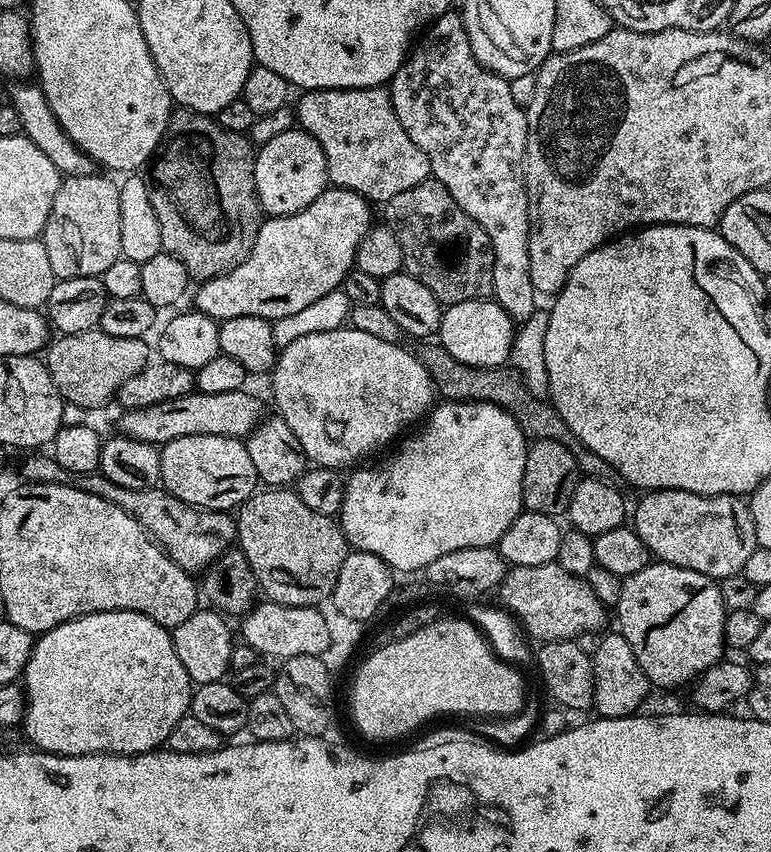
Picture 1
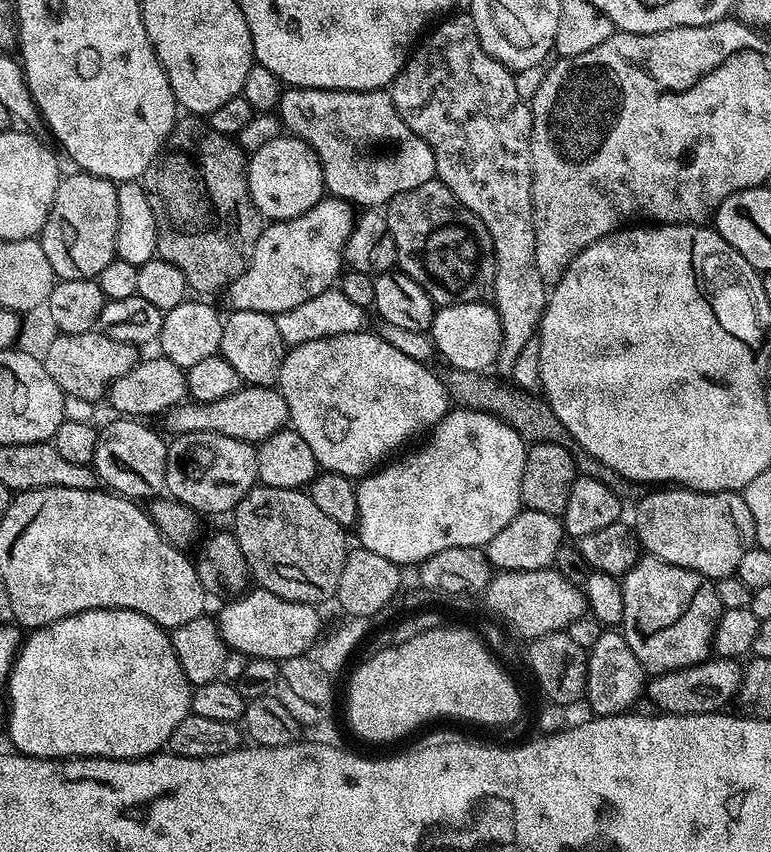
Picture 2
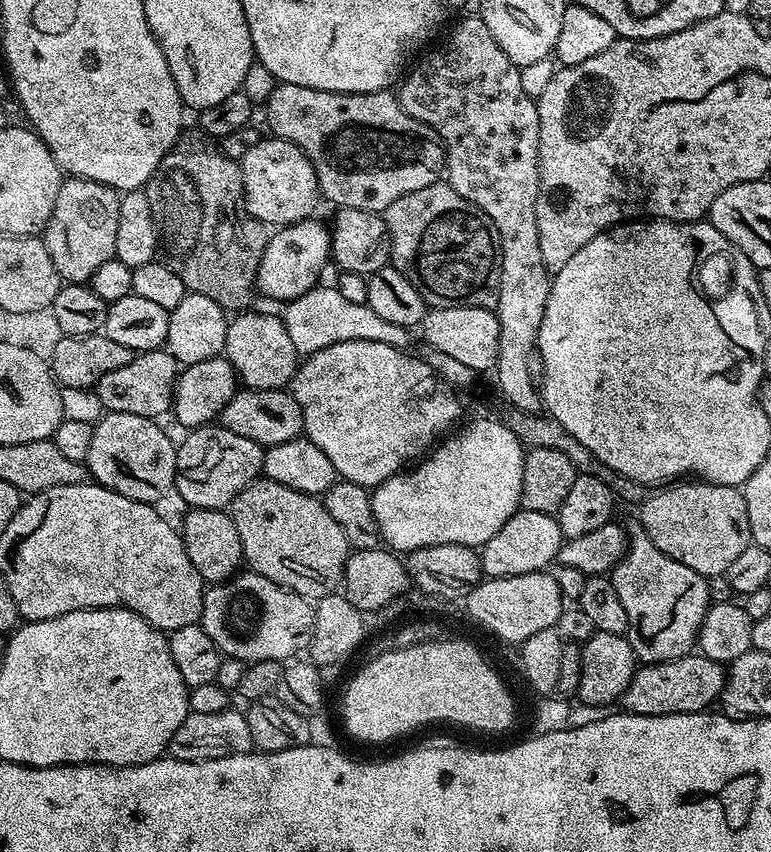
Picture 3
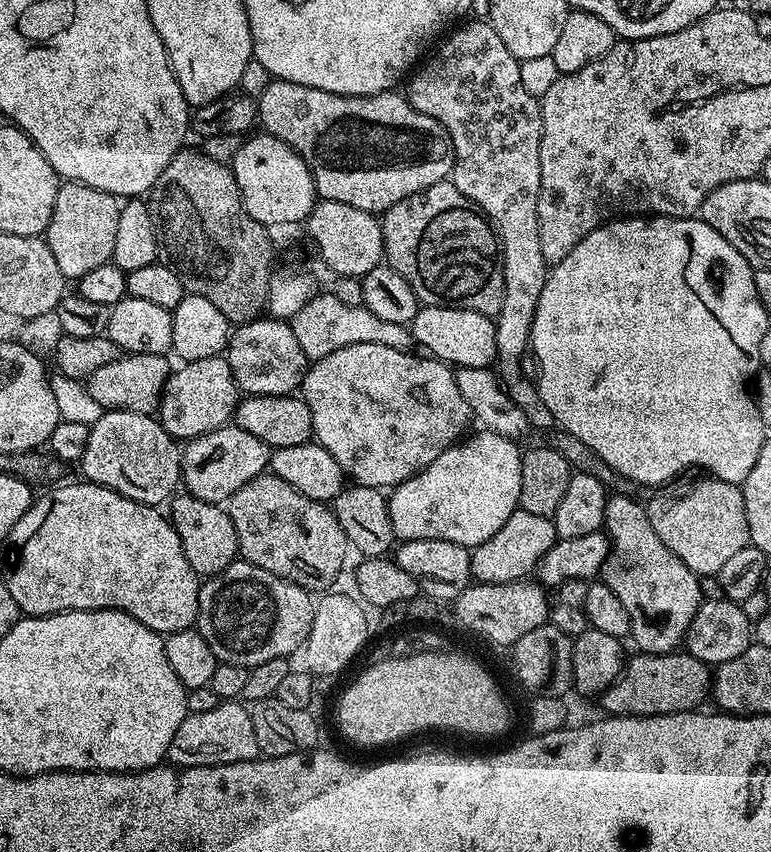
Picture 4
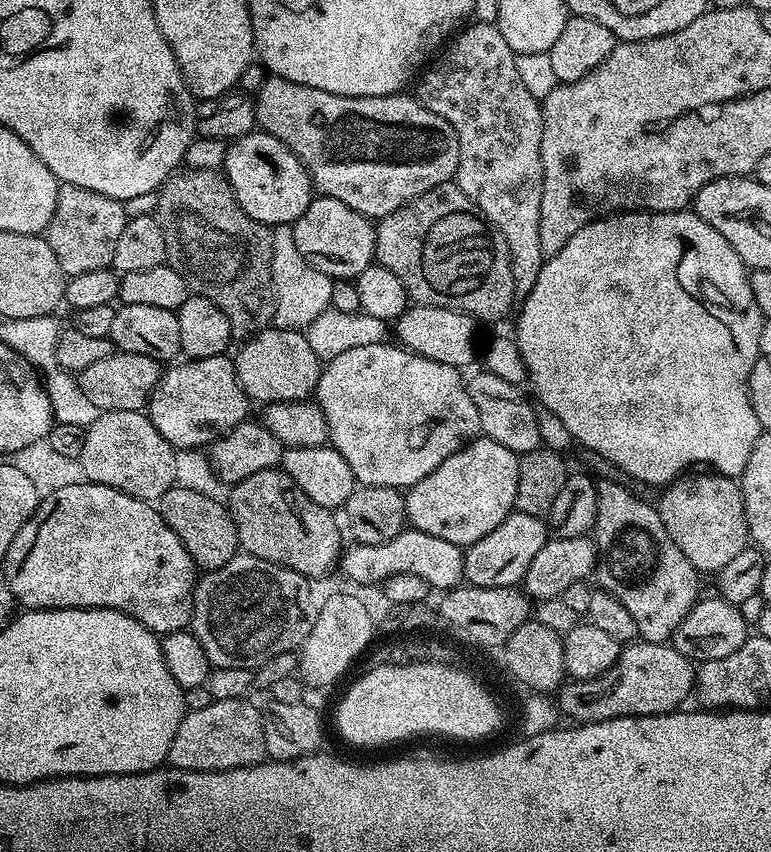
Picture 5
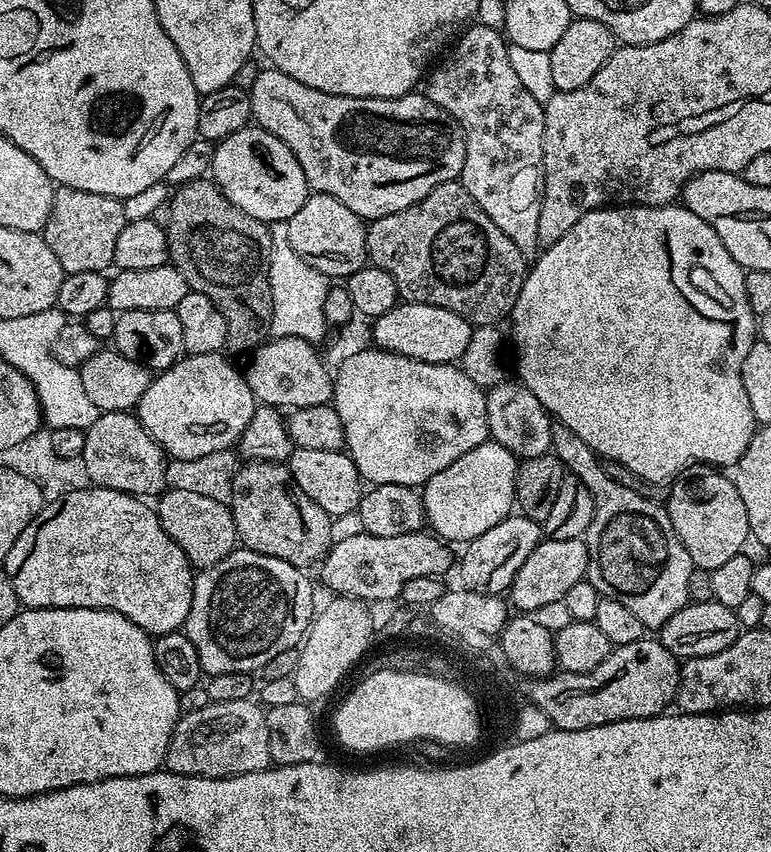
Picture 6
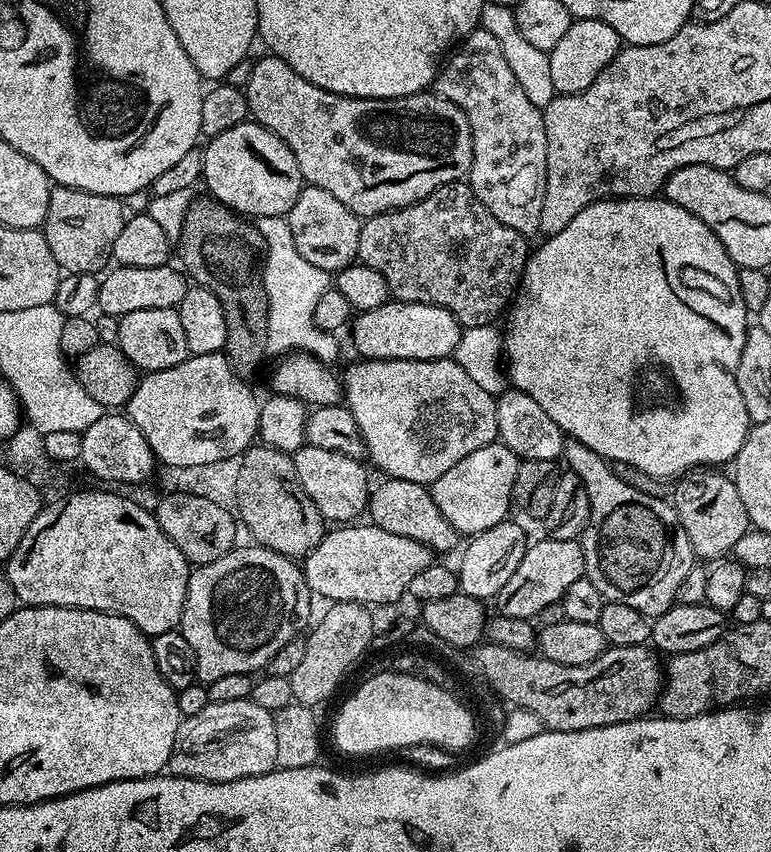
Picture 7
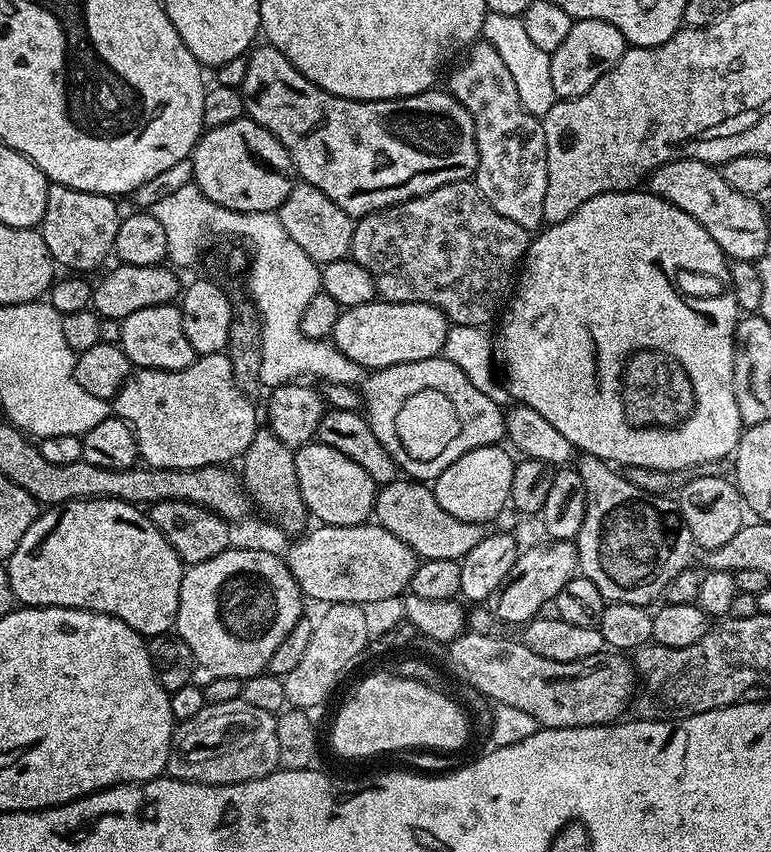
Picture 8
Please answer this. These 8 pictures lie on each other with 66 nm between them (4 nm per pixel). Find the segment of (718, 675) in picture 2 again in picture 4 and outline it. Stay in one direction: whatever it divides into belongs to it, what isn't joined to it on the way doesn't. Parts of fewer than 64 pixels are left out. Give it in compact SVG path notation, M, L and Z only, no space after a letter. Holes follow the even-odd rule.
M683 650L662 654L637 651L635 655L627 657L620 677L599 697L600 704L608 716L669 716L675 712L691 712L703 705L700 703L706 700L710 692L709 665Z

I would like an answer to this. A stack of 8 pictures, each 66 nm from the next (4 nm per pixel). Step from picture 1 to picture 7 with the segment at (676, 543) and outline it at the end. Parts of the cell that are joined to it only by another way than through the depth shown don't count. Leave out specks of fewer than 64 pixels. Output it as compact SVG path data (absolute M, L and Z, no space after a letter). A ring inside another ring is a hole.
M692 470L681 475L674 484L674 507L680 516L682 526L686 530L686 538L690 538L690 546L697 557L704 562L719 562L731 553L733 546L750 530L746 506L742 506L742 498L736 489L735 479L731 475L723 476L720 470Z

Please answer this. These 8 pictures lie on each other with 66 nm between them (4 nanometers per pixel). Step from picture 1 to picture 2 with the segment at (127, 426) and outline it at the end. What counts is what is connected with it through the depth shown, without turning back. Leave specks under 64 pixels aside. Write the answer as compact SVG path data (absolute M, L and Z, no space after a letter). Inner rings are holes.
M241 386L234 394L226 394L226 398L218 398L218 402L197 404L185 402L177 404L166 414L168 428L172 434L182 432L213 432L226 434L226 438L238 438L247 444L258 446L270 434L278 434L289 427L286 398L282 398L279 387Z

